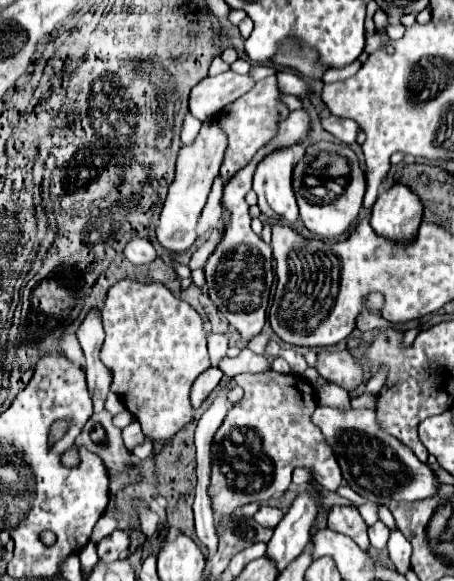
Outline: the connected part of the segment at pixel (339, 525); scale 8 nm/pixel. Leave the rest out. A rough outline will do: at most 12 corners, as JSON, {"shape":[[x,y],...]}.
{"shape":[[336,506],[328,528],[368,552],[366,522],[356,508]]}

